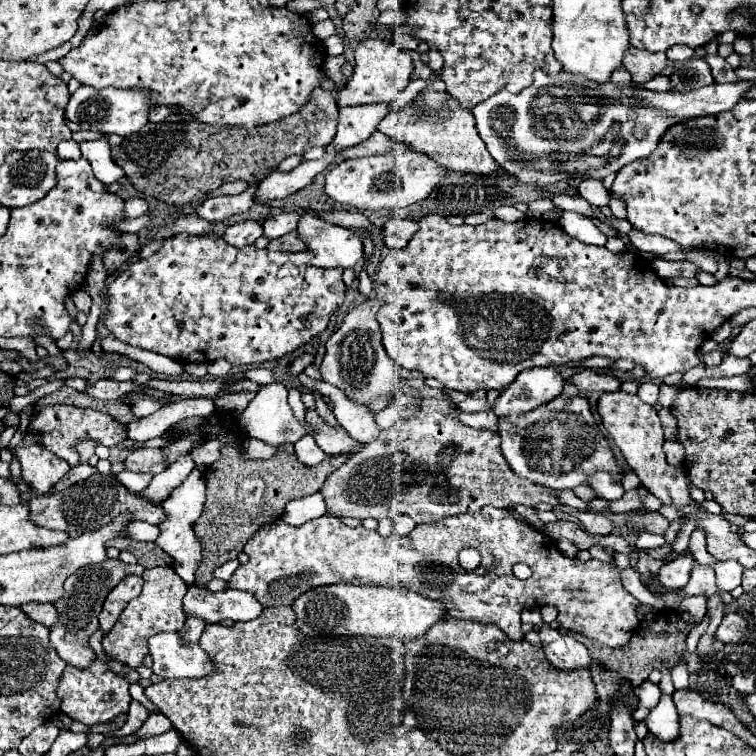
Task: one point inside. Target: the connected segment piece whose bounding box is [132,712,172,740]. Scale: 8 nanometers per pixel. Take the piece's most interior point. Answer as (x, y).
(156, 724)

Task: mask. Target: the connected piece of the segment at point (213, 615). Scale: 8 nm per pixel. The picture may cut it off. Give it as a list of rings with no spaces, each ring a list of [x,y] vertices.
[[[190,586],[184,596],[184,614],[198,616],[208,624],[222,620],[254,620],[262,612],[262,604],[250,592],[224,590],[210,592],[200,586]]]

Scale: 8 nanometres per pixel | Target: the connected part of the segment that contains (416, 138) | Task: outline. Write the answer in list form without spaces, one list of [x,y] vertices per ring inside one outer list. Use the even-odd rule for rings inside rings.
[[[424,88],[422,106],[424,114],[420,114],[418,118],[414,118],[414,112],[410,112],[410,104],[400,112],[388,114],[378,124],[378,130],[396,142],[404,142],[420,152],[434,156],[448,170],[472,172],[472,174],[490,174],[494,170],[500,170],[494,158],[490,158],[490,152],[486,150],[486,144],[482,142],[480,134],[476,132],[474,116],[470,110],[460,108],[450,94],[436,92],[432,88]]]

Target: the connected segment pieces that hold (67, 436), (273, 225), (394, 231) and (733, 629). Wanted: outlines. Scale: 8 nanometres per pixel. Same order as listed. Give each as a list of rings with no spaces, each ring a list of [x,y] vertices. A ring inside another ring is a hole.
[[[64,404],[40,408],[40,410],[36,412],[36,418],[30,420],[28,430],[42,432],[40,442],[42,442],[50,452],[54,452],[56,456],[64,458],[70,466],[78,466],[78,464],[80,464],[80,456],[78,456],[78,452],[74,450],[77,439],[92,439],[97,442],[97,445],[112,448],[127,438],[126,426],[118,424],[110,414],[102,414],[102,412],[90,410],[90,408],[84,410],[84,408],[76,408],[76,406],[64,406]],[[54,430],[58,430],[56,436],[52,434]]]
[[[282,212],[282,214],[274,216],[274,218],[268,218],[264,222],[264,236],[268,240],[276,240],[278,236],[296,230],[298,220],[300,220],[300,214],[296,214],[296,212]]]
[[[392,218],[386,226],[384,226],[384,242],[388,248],[398,250],[402,246],[408,244],[408,240],[414,236],[414,232],[418,230],[418,222],[414,220],[400,220],[400,218]]]
[[[726,614],[716,630],[716,640],[720,642],[744,642],[744,630],[746,628],[746,620],[740,614]]]

